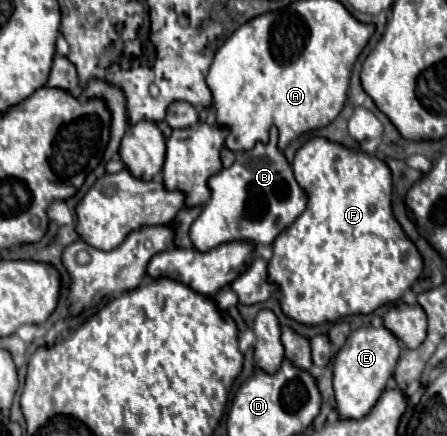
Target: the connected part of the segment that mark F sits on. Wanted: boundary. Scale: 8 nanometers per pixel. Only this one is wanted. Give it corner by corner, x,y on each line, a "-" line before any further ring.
312,138
296,152
294,162
292,162
292,170
294,170
296,182
304,190
308,202
306,202
306,210
302,212
302,216
290,228
286,228
272,244
274,254
272,254
270,262
268,262
268,282
276,284
278,290
280,290
282,312
288,318
296,320
298,324
320,326
320,324
326,324
326,322
338,322
340,318
346,318
346,316
352,316
352,314
372,314
376,308
400,300
402,294
406,290
410,290
410,286
420,276
420,272
422,272
422,256
418,254
416,246
408,240
408,236
404,234
404,230
400,228
400,224
392,216
392,202
390,202
390,198
392,198
392,174
390,174
388,166
382,160
378,160
378,158
366,154
366,152
348,150
348,148
344,148
340,144
334,144
334,142
326,140
326,138

